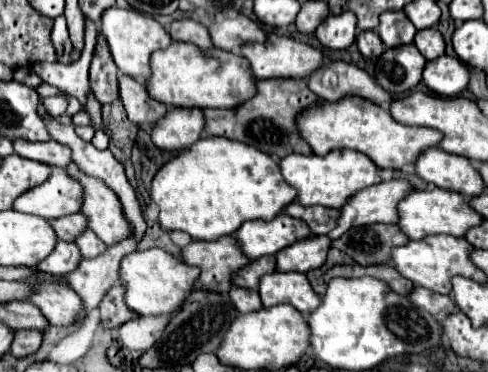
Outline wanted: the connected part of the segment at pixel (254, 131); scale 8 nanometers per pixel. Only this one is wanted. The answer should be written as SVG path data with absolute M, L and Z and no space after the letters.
M264 79L256 81L256 95L234 109L206 109L204 133L218 135L252 145L268 155L286 157L290 153L310 155L310 147L300 137L296 127L296 115L312 105L318 97L308 89L306 79Z

